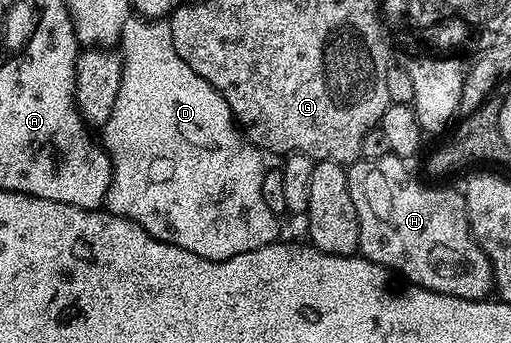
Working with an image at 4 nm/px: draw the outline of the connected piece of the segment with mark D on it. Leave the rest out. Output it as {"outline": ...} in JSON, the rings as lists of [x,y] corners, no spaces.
{"outline":[[[133,16],[125,20],[117,46],[123,60],[121,86],[117,88],[113,112],[101,127],[101,145],[111,158],[106,209],[145,228],[157,240],[214,262],[276,241],[280,237],[280,219],[269,212],[261,196],[264,155],[239,129],[223,97],[177,56],[170,25],[163,20]]]}

